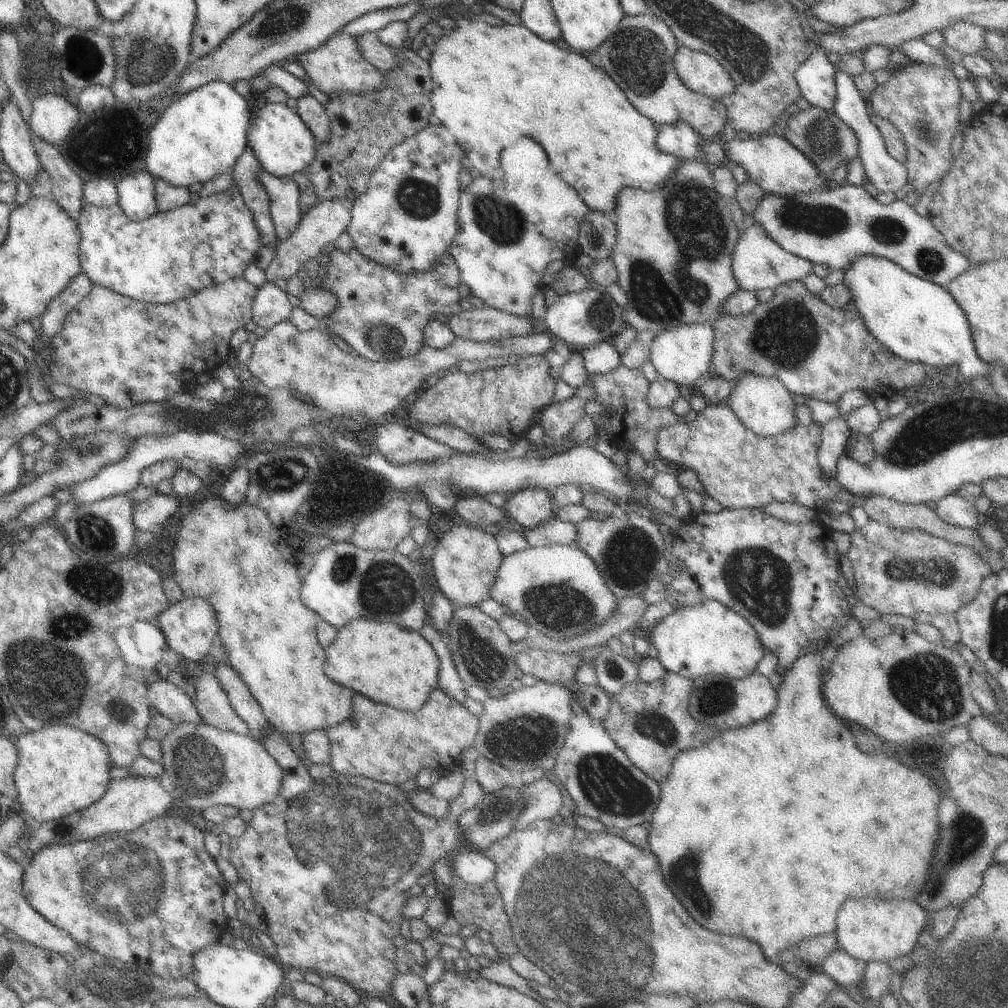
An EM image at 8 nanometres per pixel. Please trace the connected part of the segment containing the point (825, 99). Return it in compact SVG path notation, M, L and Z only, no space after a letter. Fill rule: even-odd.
M815 50L796 71L796 82L801 96L815 107L833 110L836 100L836 68L827 53Z

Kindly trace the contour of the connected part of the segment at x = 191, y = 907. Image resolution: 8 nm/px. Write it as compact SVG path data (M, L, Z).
M181 813L178 817L169 815L160 816L132 832L112 833L104 836L76 842L76 844L52 844L42 850L38 850L32 861L24 870L22 876L22 894L28 900L30 906L39 912L50 924L68 932L72 938L90 951L97 952L100 956L120 960L123 963L141 967L143 970L150 971L161 979L176 980L181 977L191 977L194 971L194 954L200 952L202 948L208 948L227 938L229 916L223 909L223 898L227 889L227 882L222 877L222 873L216 865L215 859L208 854L205 848L205 833L203 830L192 825L188 816Z

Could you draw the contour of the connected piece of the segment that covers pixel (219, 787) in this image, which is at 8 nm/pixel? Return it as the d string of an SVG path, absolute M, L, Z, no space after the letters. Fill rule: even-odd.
M204 721L198 724L180 723L166 735L164 740L161 740L161 748L164 766L162 785L176 796L181 806L184 802L190 808L196 808L194 813L203 813L207 808L225 805L238 810L255 811L261 806L270 804L280 792L284 778L282 767L251 734L241 735L224 731Z

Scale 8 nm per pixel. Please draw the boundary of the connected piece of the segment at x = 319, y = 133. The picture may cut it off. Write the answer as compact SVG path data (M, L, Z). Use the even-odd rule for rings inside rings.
M310 94L296 98L296 114L304 121L304 124L312 131L317 145L326 142L330 138L330 122L324 112L324 108L315 97Z

